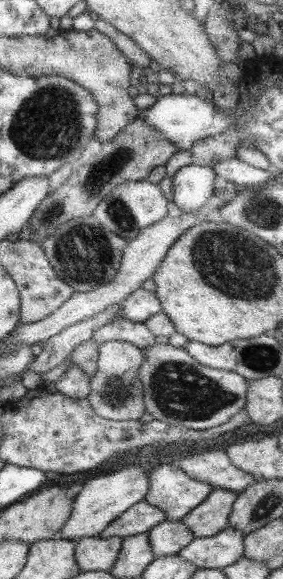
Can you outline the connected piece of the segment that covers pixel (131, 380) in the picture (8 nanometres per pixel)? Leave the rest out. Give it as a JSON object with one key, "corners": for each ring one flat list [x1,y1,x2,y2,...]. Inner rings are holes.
{"corners":[[106,340,95,348,97,351,96,372,89,379,90,392,85,398,92,410,106,420,138,420,144,408,144,392,138,380,138,367,144,359,142,348,122,340]]}

